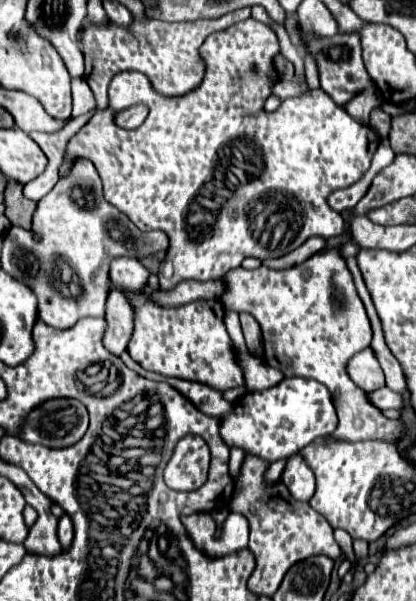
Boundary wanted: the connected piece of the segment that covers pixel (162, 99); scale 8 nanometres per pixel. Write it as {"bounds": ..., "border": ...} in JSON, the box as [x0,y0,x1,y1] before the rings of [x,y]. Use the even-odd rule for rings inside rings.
{"bounds":[61,18,379,290],"border":[[[253,18],[249,20],[243,20],[243,22],[237,22],[233,24],[231,28],[223,30],[223,32],[217,32],[213,36],[209,36],[205,40],[205,44],[201,46],[201,58],[205,60],[207,64],[207,70],[205,70],[205,78],[201,82],[199,88],[195,88],[193,92],[185,94],[185,96],[177,96],[177,98],[169,98],[169,96],[163,96],[163,94],[157,94],[153,90],[153,86],[149,84],[147,76],[141,74],[141,72],[121,72],[117,74],[113,80],[111,80],[111,86],[109,86],[109,108],[105,112],[95,112],[91,122],[85,124],[85,128],[81,128],[67,144],[67,156],[65,156],[65,162],[61,166],[61,174],[67,172],[67,166],[71,164],[73,158],[87,158],[87,160],[93,160],[101,180],[103,180],[103,192],[105,192],[105,200],[109,204],[113,204],[115,208],[119,208],[123,214],[129,216],[129,220],[143,232],[151,230],[163,230],[167,236],[169,236],[169,250],[167,250],[167,256],[161,260],[159,264],[159,290],[173,290],[179,282],[183,280],[199,280],[199,282],[205,282],[205,280],[217,280],[221,278],[223,274],[227,274],[229,270],[241,266],[241,262],[249,256],[253,258],[259,258],[259,260],[265,260],[265,258],[279,258],[291,250],[295,250],[297,246],[301,246],[307,238],[311,236],[321,236],[321,238],[335,238],[335,236],[341,236],[345,234],[345,220],[327,206],[327,196],[337,190],[337,188],[347,188],[351,186],[353,182],[357,182],[361,178],[361,174],[365,174],[365,170],[369,168],[371,164],[371,156],[377,148],[377,142],[379,138],[375,138],[371,142],[371,134],[369,134],[369,128],[355,122],[339,104],[335,104],[323,90],[311,90],[309,94],[301,96],[301,98],[287,98],[275,112],[267,114],[263,112],[263,102],[265,98],[271,94],[271,50],[279,50],[279,42],[277,42],[277,36],[275,32],[267,26],[267,24],[261,24]],[[257,86],[265,86],[267,90],[261,92],[257,90]],[[133,104],[145,104],[149,108],[149,116],[147,120],[135,128],[135,130],[123,130],[119,128],[115,122],[113,122],[113,114],[119,112],[119,110],[125,110]],[[165,268],[171,268],[171,276],[167,278],[165,276]]]}

